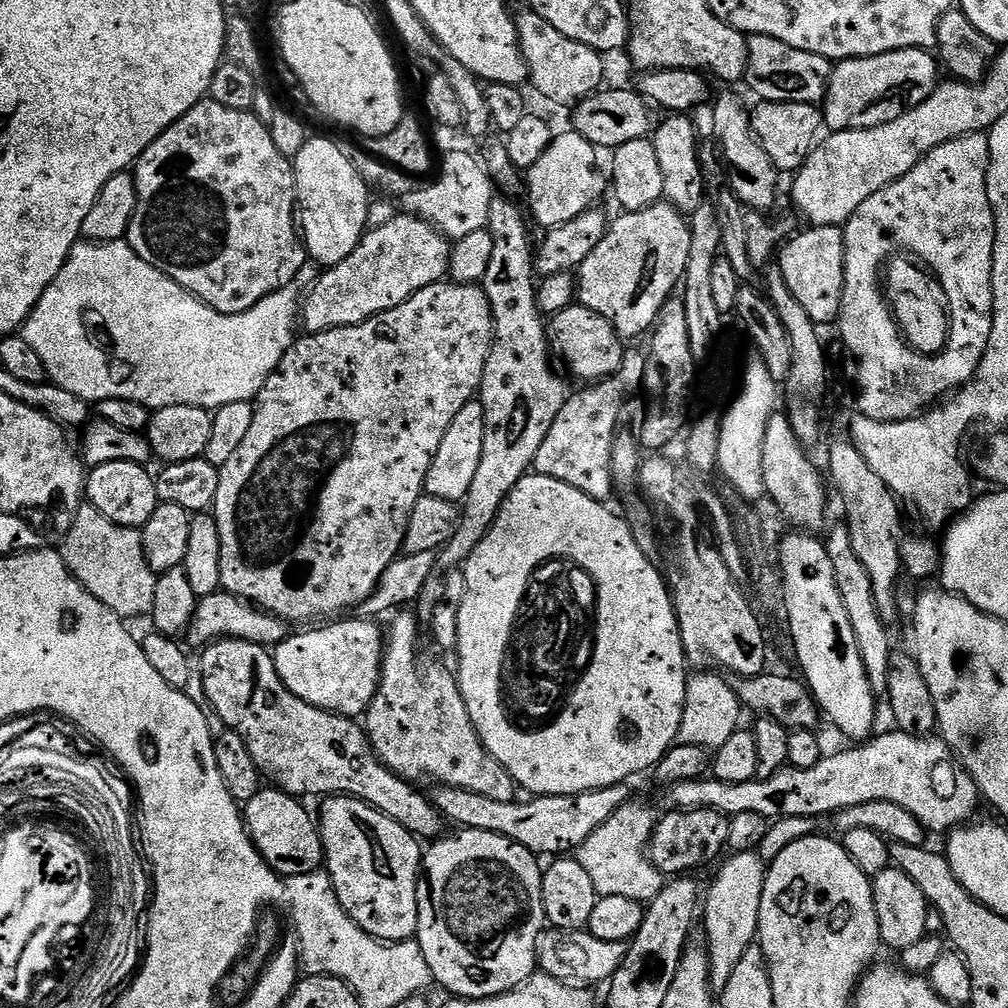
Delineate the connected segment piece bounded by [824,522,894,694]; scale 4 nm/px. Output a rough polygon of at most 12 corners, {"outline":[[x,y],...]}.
{"outline":[[848,525],[824,540],[873,692],[888,691],[894,651]]}

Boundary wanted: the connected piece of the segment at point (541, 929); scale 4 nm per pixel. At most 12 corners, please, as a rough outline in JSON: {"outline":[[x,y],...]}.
{"outline":[[429,843],[414,939],[453,997],[514,992],[546,931],[541,861]]}

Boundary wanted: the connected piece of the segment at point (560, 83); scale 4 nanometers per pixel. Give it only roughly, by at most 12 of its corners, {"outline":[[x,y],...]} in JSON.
{"outline":[[512,4],[528,80],[552,104],[601,91],[605,57]]}

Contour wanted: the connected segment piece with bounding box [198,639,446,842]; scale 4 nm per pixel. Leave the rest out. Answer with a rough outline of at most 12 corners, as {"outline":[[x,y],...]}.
{"outline":[[213,640],[206,698],[275,787],[356,796],[432,842],[445,817],[353,717],[290,694],[265,645]]}

